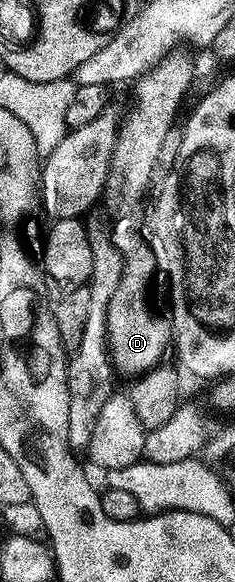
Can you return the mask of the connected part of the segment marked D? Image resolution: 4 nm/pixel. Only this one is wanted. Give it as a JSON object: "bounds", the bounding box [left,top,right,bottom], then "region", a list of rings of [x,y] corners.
{"bounds":[106,239,174,375],"region":[[[140,239],[138,243],[126,241],[119,246],[124,257],[124,273],[118,287],[109,294],[106,313],[106,339],[109,343],[113,366],[126,370],[131,375],[147,372],[163,360],[163,353],[171,346],[174,334],[171,322],[164,316],[154,315],[145,303],[148,280],[157,272],[156,260],[148,242]]]}

